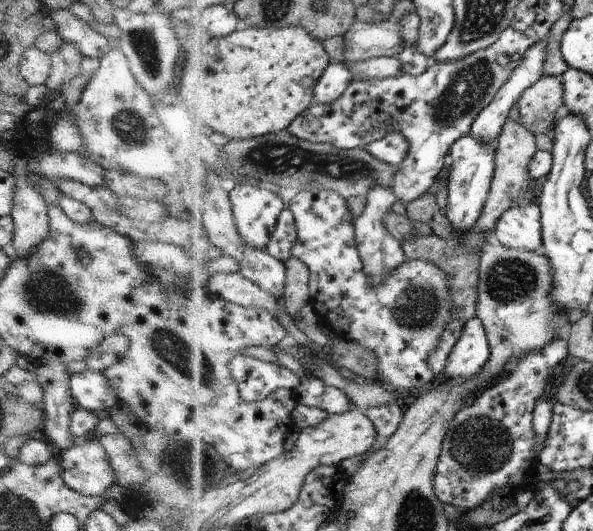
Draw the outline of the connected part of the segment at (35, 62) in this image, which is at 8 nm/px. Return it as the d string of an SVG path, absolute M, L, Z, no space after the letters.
M34 44L24 51L19 69L29 86L46 86L46 80L52 74L50 55L36 48Z

